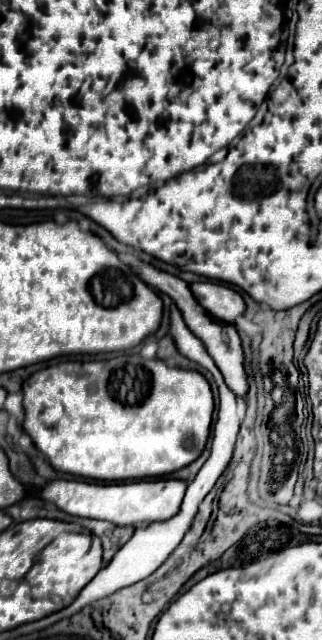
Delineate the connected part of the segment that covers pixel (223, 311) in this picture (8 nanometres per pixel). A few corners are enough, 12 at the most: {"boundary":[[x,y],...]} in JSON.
{"boundary":[[220,282],[190,284],[198,304],[220,322],[244,314],[242,296]]}

